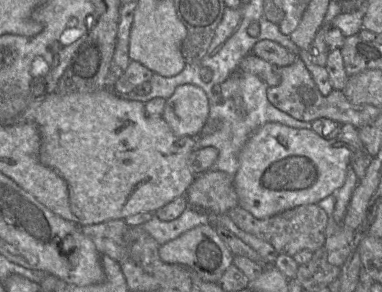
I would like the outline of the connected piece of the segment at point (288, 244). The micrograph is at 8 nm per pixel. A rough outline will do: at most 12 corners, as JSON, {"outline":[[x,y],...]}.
{"outline":[[317,204],[265,219],[240,206],[226,214],[279,254],[313,253],[326,241]]}

